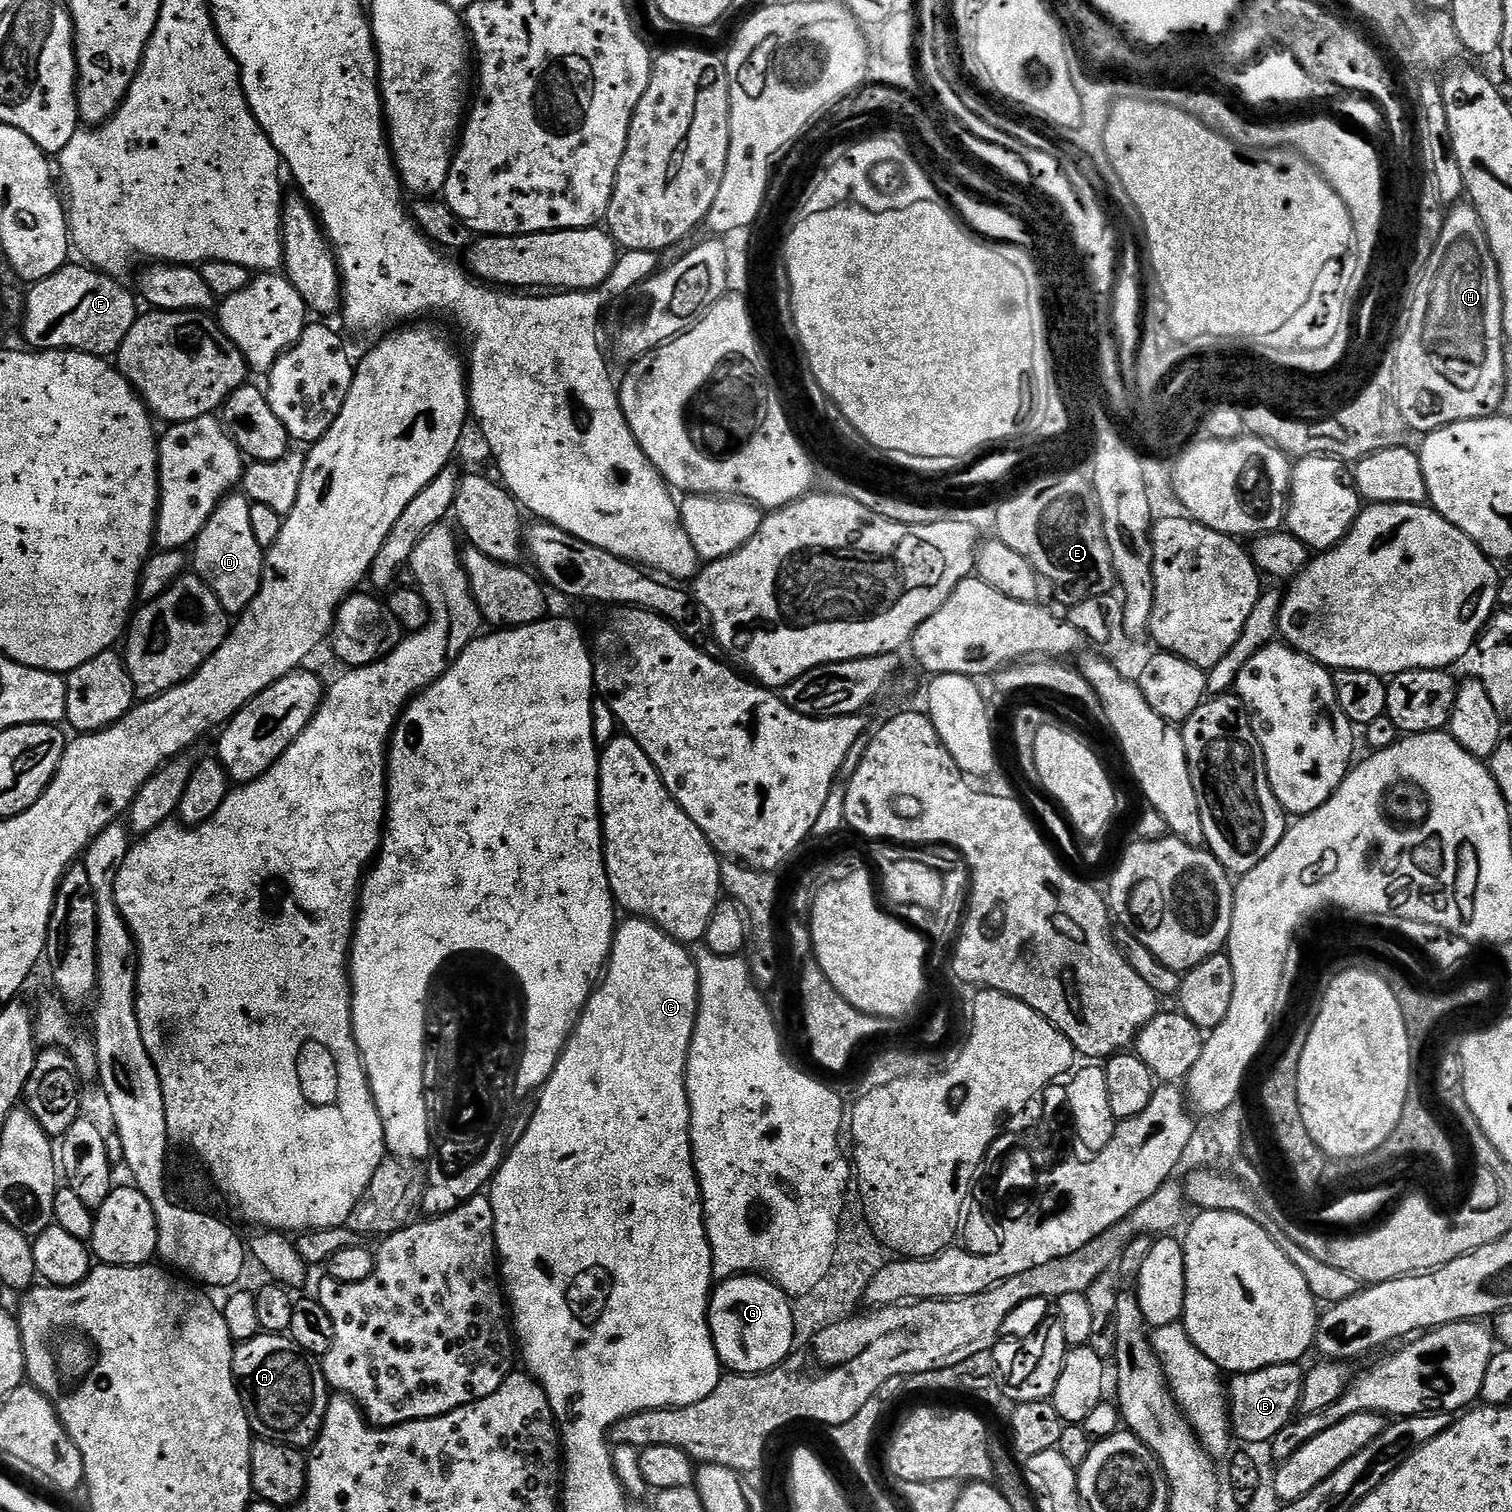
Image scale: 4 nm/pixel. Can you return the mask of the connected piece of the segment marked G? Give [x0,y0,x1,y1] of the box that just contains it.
[708,1274,794,1376]

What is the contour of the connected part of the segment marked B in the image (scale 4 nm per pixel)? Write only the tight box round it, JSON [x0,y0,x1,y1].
[1226,1363,1304,1445]

